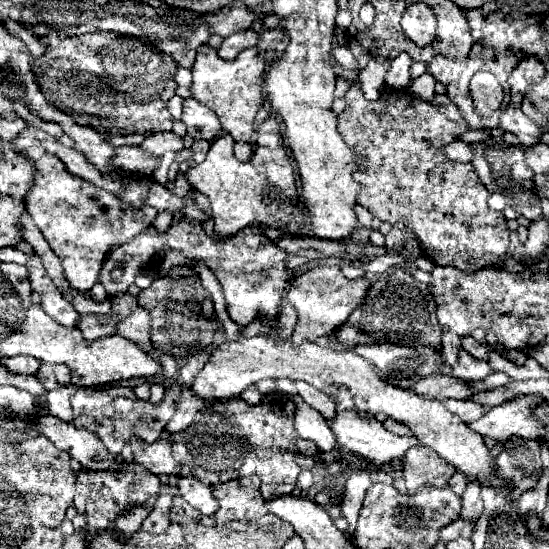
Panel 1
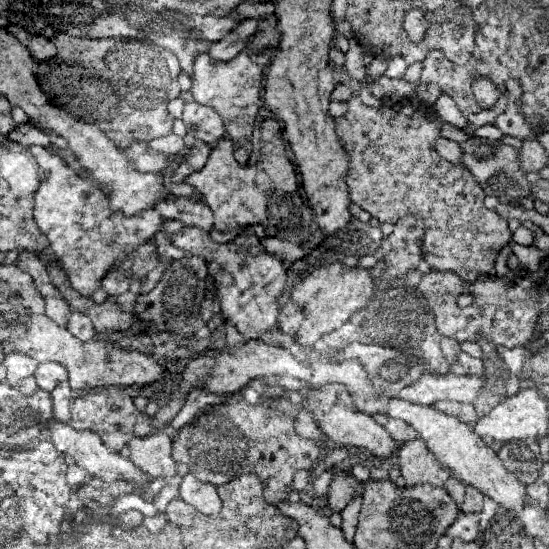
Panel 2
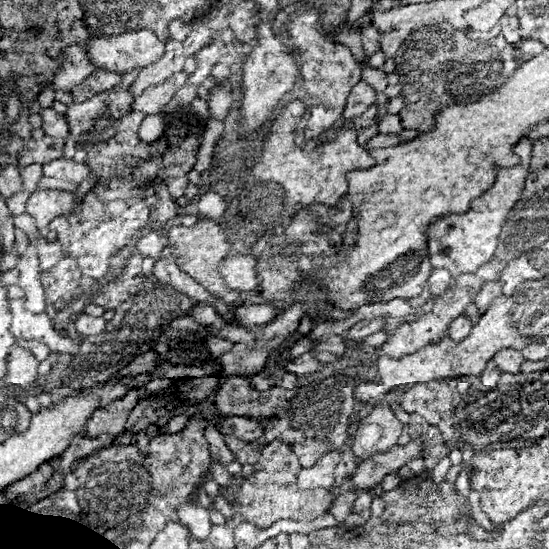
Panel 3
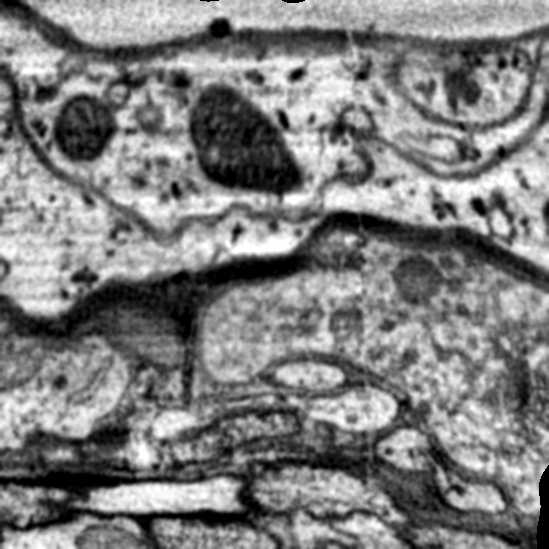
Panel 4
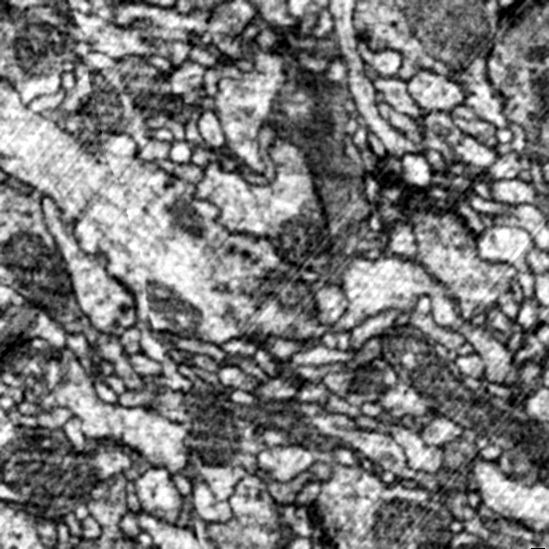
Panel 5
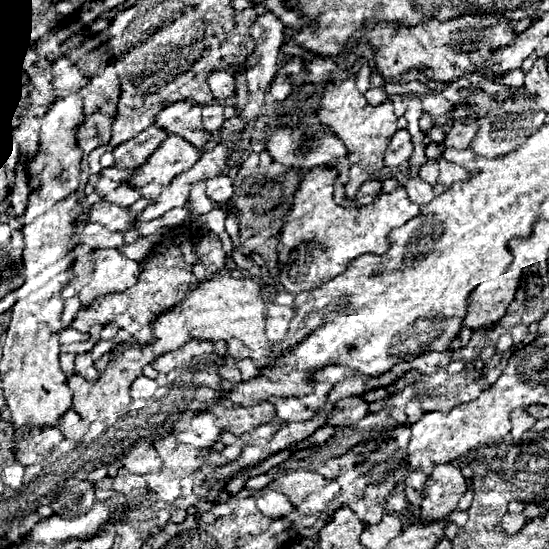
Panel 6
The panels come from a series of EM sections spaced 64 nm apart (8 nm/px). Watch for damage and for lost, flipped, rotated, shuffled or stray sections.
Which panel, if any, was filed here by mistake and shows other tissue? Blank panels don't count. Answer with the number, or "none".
4

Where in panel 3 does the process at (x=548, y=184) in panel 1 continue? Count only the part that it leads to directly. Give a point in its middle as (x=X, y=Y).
(x=41, y=151)

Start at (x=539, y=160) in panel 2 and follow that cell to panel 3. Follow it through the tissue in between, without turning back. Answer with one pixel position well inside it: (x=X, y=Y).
(x=54, y=125)

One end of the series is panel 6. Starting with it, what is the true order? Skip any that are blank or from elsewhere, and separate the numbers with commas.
6, 5, 3, 2, 1

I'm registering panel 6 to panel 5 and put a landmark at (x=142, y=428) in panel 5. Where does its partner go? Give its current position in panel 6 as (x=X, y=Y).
(x=454, y=422)

